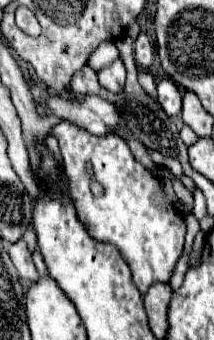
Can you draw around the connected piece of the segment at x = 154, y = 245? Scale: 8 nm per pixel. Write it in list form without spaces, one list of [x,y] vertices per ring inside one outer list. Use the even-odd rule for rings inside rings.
[[[67,122],[55,126],[51,134],[59,140],[65,174],[71,188],[71,198],[75,200],[79,218],[85,222],[89,234],[99,242],[113,244],[121,252],[133,274],[133,284],[139,288],[141,294],[145,294],[149,286],[155,282],[169,282],[169,276],[185,246],[185,220],[175,206],[167,204],[159,178],[151,176],[149,170],[135,160],[127,142],[117,134],[101,138],[87,132],[85,128]]]

